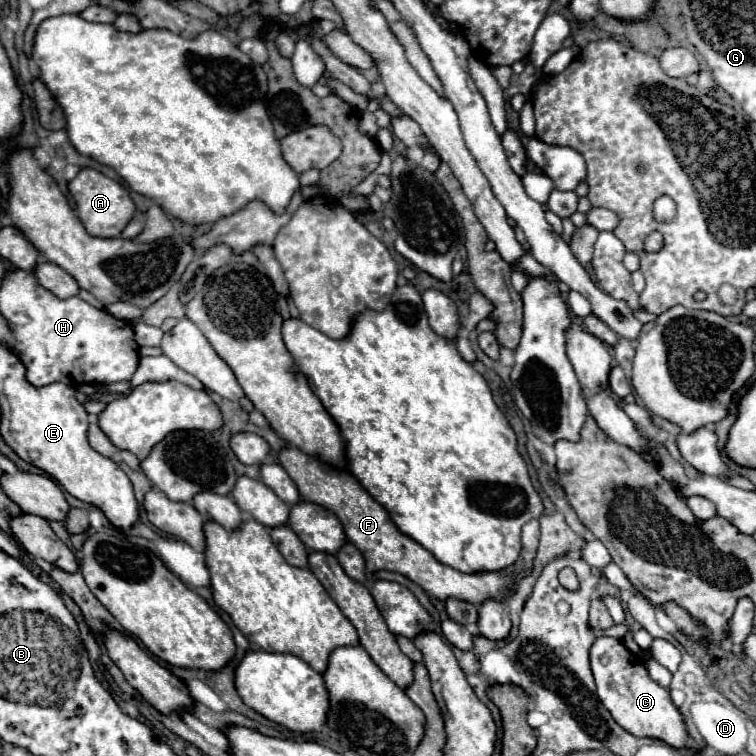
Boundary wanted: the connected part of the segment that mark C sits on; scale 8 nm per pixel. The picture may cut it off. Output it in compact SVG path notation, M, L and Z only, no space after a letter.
M600 637L590 649L590 665L598 687L598 697L612 713L614 721L636 737L654 737L668 743L674 749L684 749L688 741L688 729L682 713L670 699L670 691L660 687L648 675L648 669L640 657L630 653L620 639Z

